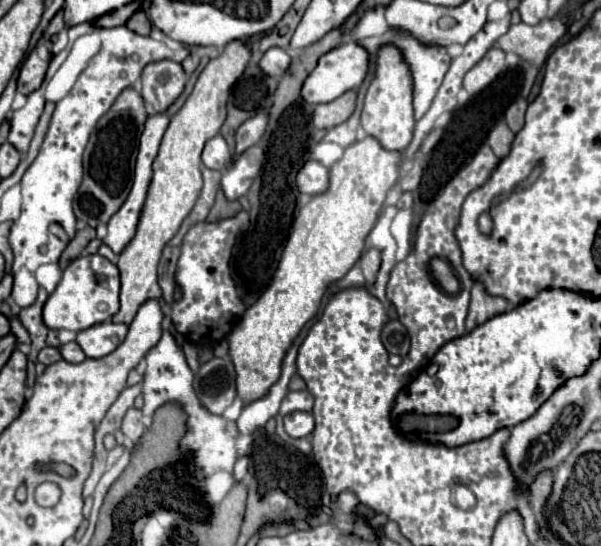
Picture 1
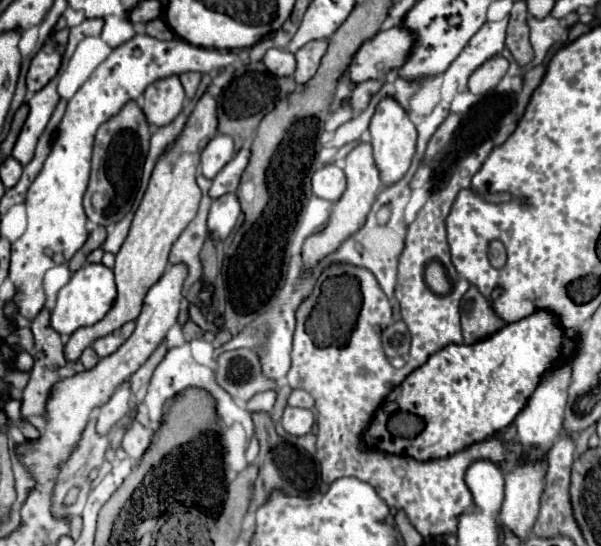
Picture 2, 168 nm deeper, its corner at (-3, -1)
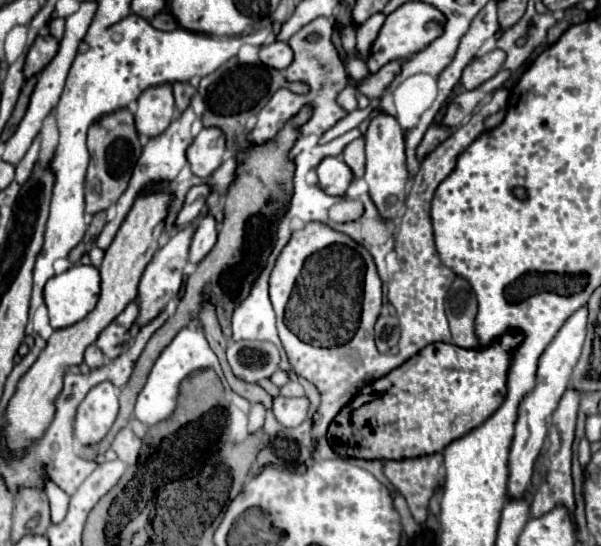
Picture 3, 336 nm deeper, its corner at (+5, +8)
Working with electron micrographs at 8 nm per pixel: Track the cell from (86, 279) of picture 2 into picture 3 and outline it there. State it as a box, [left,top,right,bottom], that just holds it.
[44,264,100,330]

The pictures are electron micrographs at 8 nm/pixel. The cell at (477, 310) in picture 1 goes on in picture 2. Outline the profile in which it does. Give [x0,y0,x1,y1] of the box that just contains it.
[460,285,506,345]

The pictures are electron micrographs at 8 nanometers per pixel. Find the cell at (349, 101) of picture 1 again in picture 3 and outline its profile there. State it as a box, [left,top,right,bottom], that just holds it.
[358,60,404,100]

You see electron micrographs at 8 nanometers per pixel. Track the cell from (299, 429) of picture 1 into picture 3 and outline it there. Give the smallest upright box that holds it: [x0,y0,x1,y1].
[274,396,308,428]

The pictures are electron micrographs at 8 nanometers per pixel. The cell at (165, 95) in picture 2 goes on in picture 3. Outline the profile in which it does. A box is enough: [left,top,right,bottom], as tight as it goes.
[134,84,176,138]

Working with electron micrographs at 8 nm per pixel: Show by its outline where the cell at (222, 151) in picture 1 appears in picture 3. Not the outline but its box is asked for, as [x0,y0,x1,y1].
[186,128,224,178]

